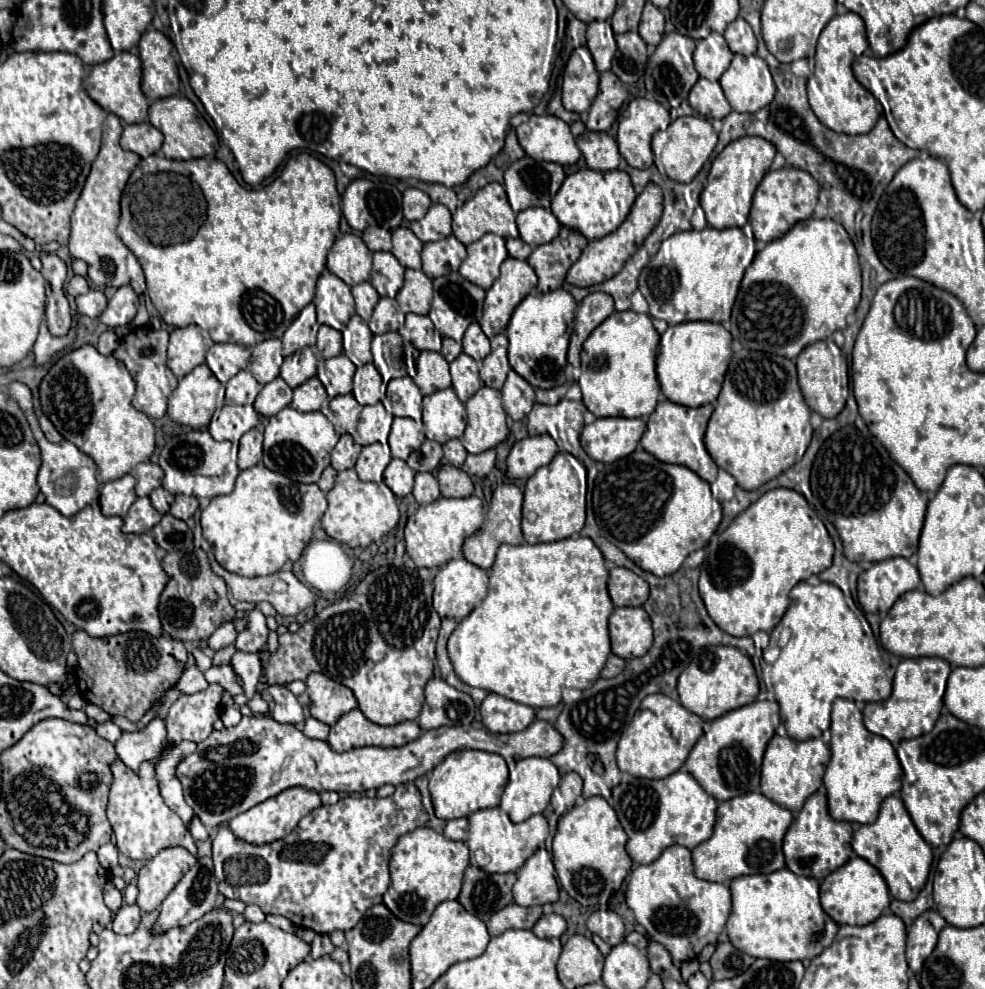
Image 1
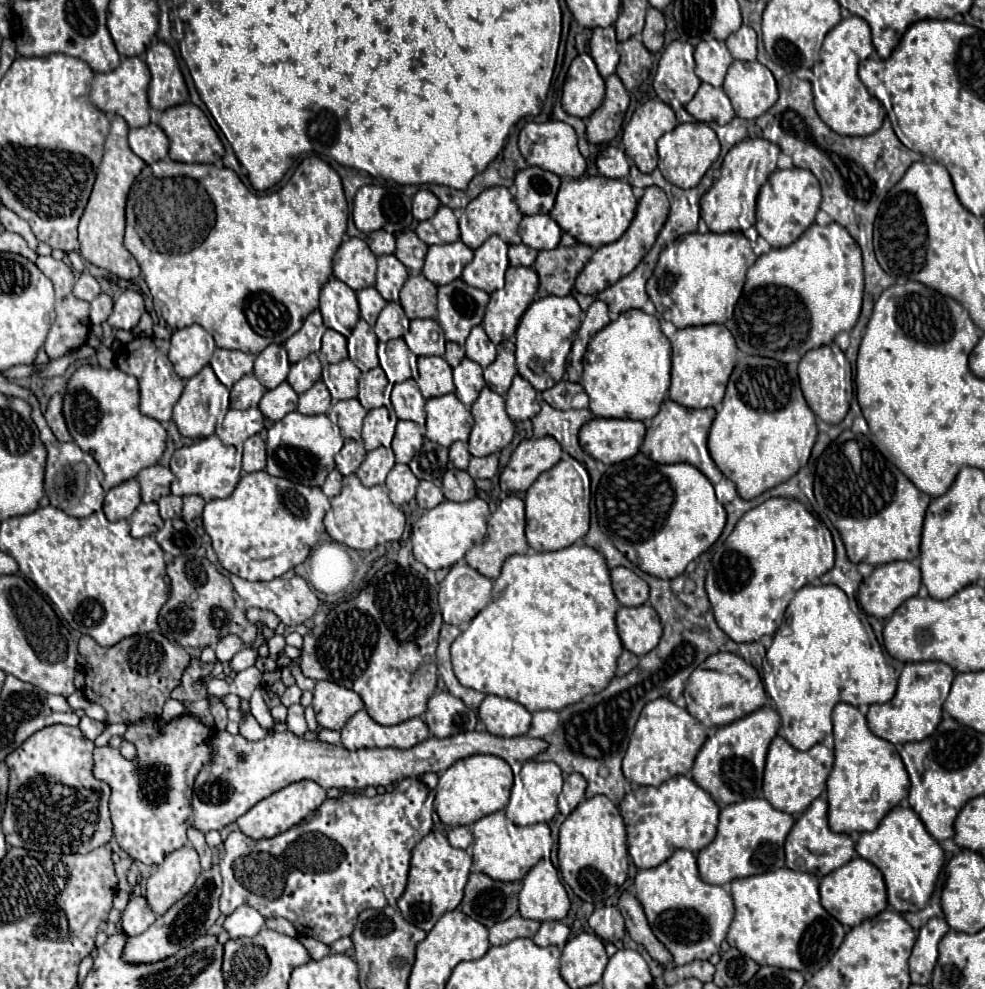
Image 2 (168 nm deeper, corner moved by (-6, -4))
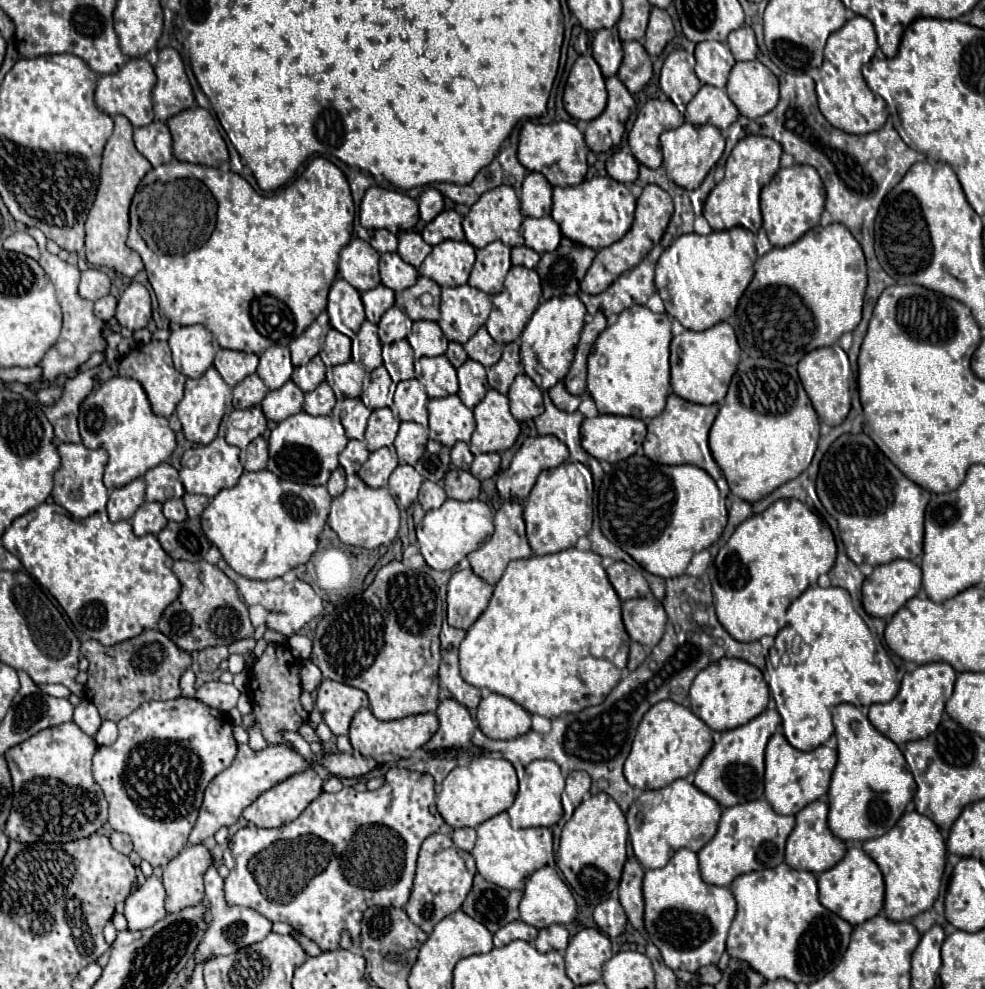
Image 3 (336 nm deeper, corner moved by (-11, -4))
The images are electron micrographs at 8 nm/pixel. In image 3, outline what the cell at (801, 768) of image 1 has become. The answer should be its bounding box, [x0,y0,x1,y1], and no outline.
[764,731,836,815]

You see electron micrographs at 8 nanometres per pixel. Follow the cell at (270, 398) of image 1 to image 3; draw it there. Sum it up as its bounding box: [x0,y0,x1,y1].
[262,381,304,421]

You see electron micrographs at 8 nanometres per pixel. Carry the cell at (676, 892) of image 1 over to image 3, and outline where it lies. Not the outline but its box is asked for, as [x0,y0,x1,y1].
[644,849,736,973]

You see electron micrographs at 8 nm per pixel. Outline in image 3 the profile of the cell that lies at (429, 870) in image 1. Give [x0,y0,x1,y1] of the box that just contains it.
[404,833,476,933]

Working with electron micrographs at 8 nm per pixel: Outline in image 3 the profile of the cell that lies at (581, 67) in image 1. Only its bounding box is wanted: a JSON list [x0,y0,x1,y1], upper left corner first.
[564,55,608,121]

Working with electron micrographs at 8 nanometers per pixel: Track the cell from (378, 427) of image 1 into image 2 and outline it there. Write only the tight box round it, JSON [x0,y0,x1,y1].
[361,407,397,449]

